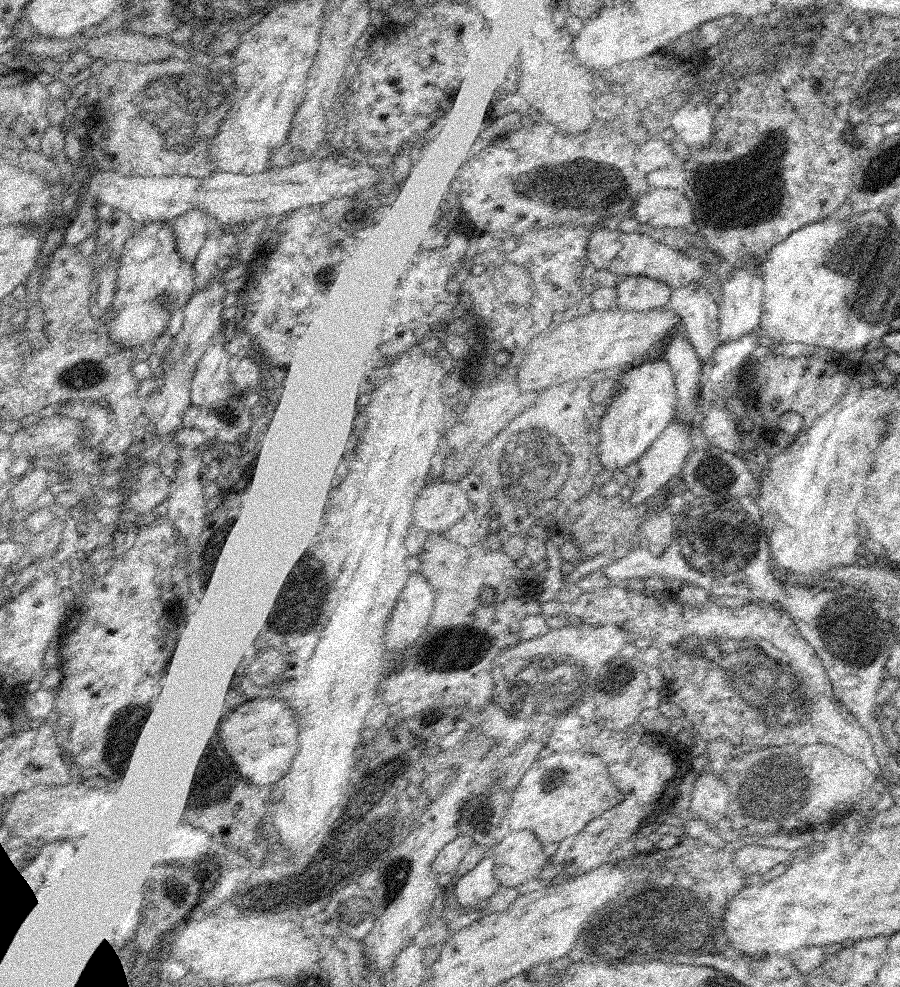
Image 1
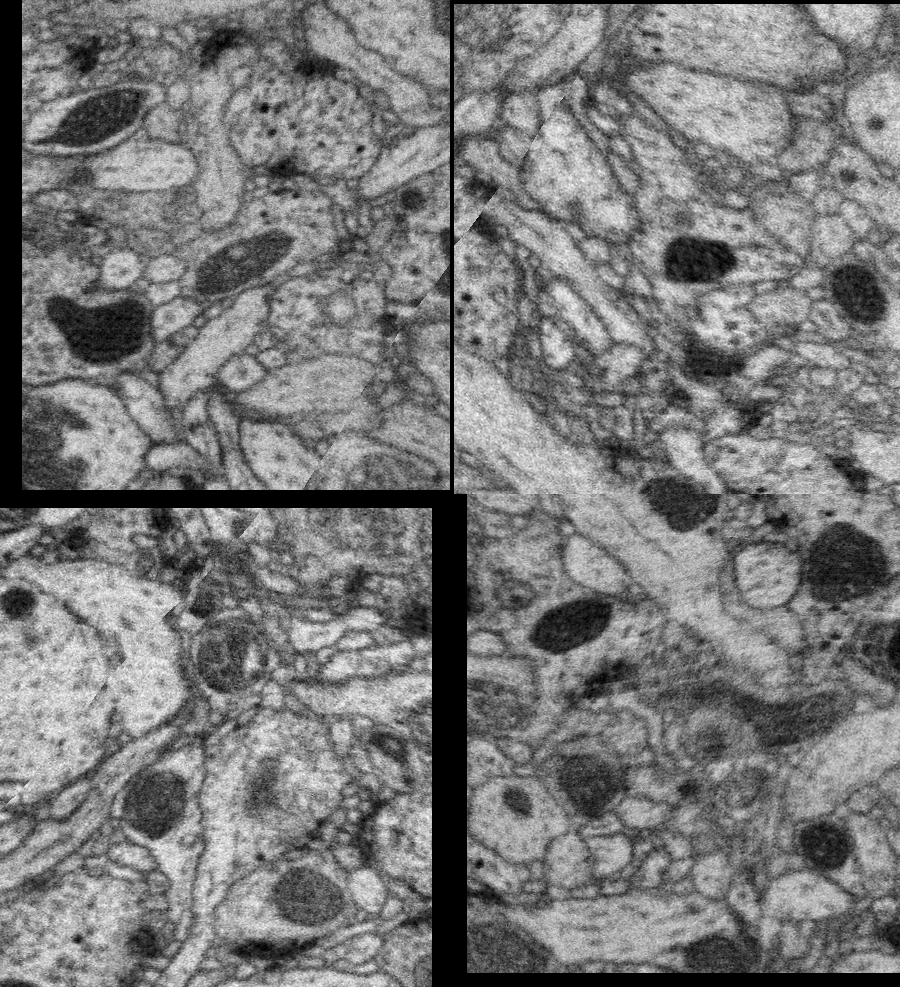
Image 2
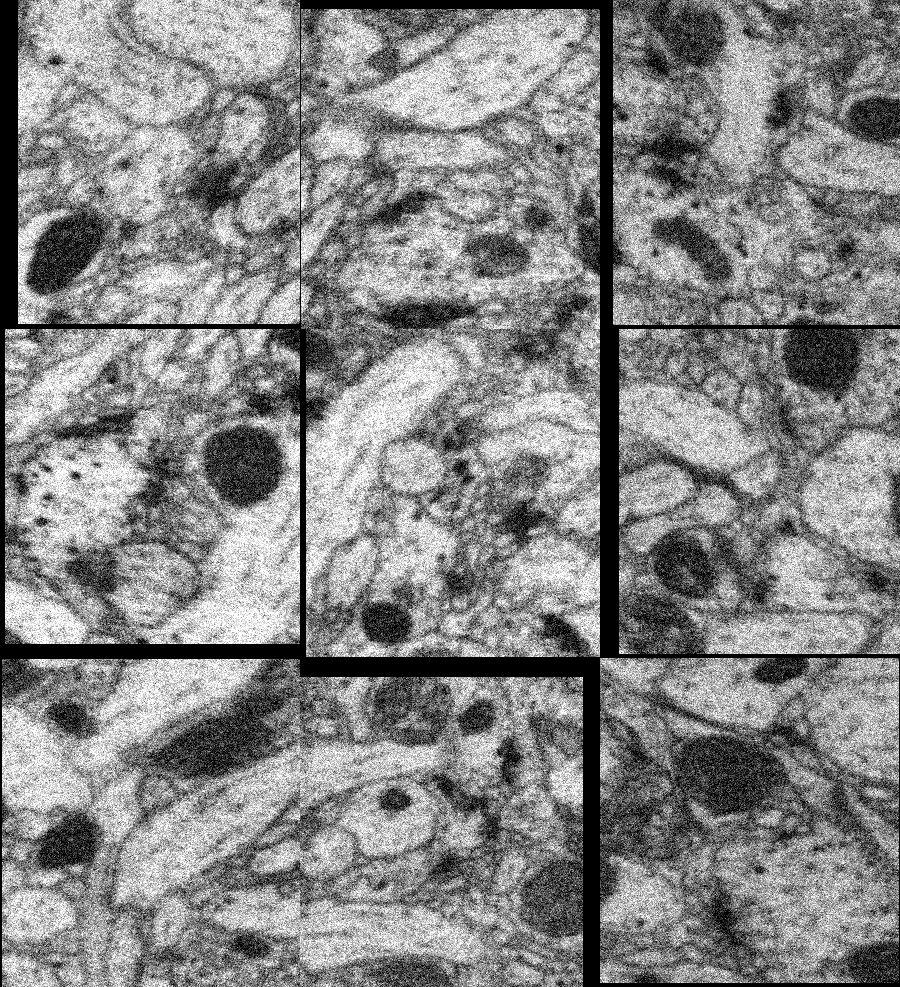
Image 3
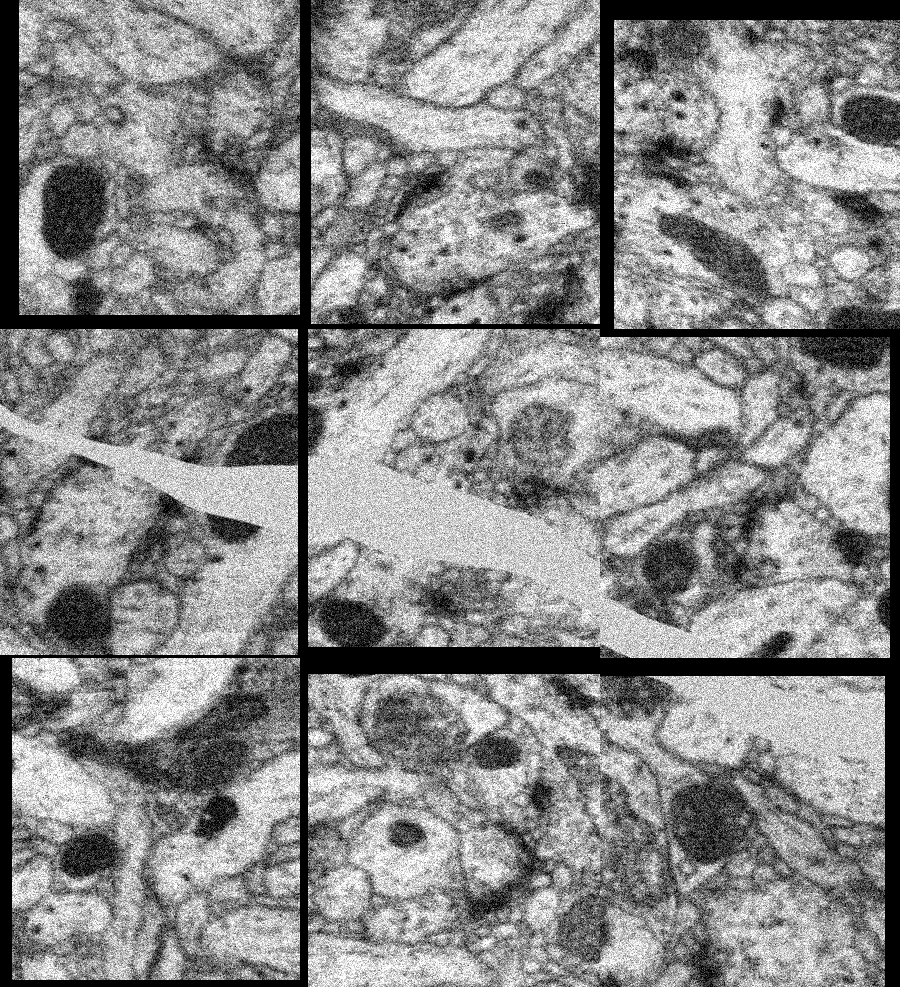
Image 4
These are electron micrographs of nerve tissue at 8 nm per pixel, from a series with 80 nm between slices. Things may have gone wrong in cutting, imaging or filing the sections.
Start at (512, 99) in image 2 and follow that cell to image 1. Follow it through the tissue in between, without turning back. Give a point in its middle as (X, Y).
(190, 235)

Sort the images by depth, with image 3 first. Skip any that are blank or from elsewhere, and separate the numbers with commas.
3, 4, 1, 2

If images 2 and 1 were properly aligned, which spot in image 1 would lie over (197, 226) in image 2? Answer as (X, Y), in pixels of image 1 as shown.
(601, 126)

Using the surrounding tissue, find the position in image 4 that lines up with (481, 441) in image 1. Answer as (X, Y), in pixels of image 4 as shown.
(511, 382)

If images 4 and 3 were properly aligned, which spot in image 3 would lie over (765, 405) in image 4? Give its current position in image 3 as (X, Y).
(751, 429)

